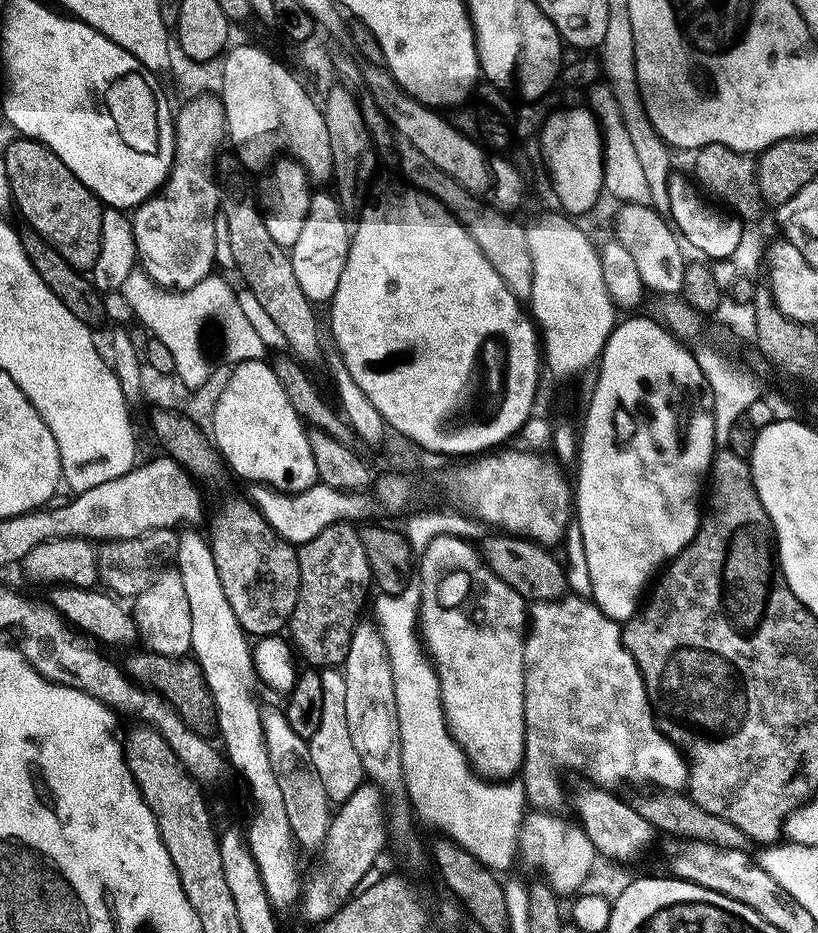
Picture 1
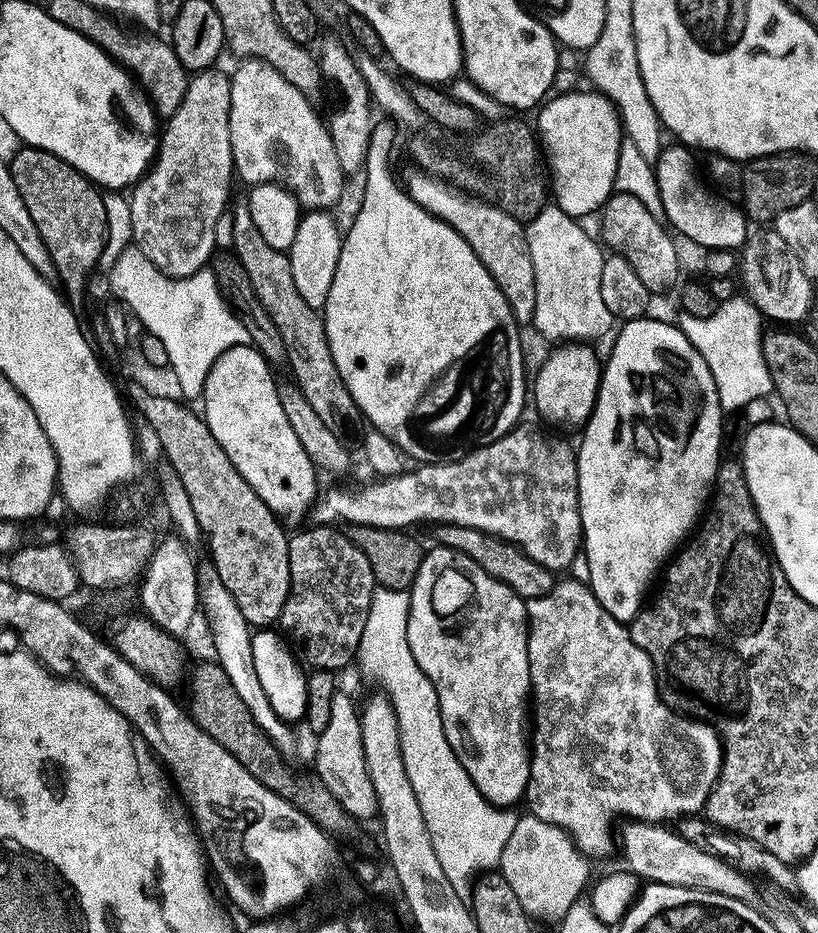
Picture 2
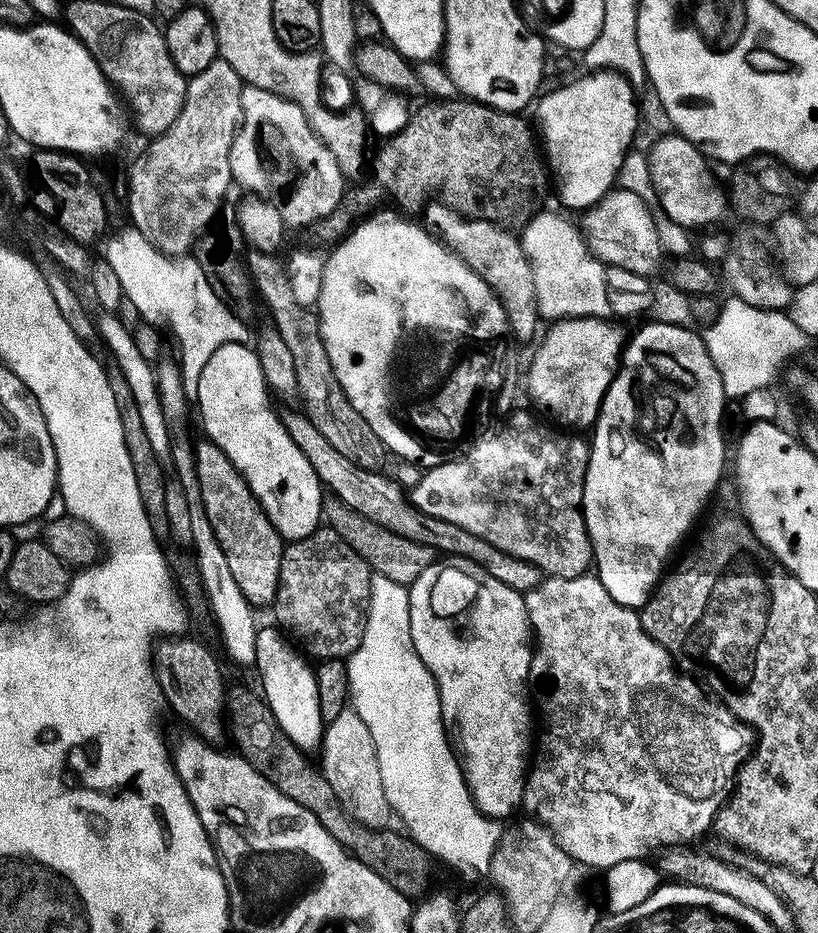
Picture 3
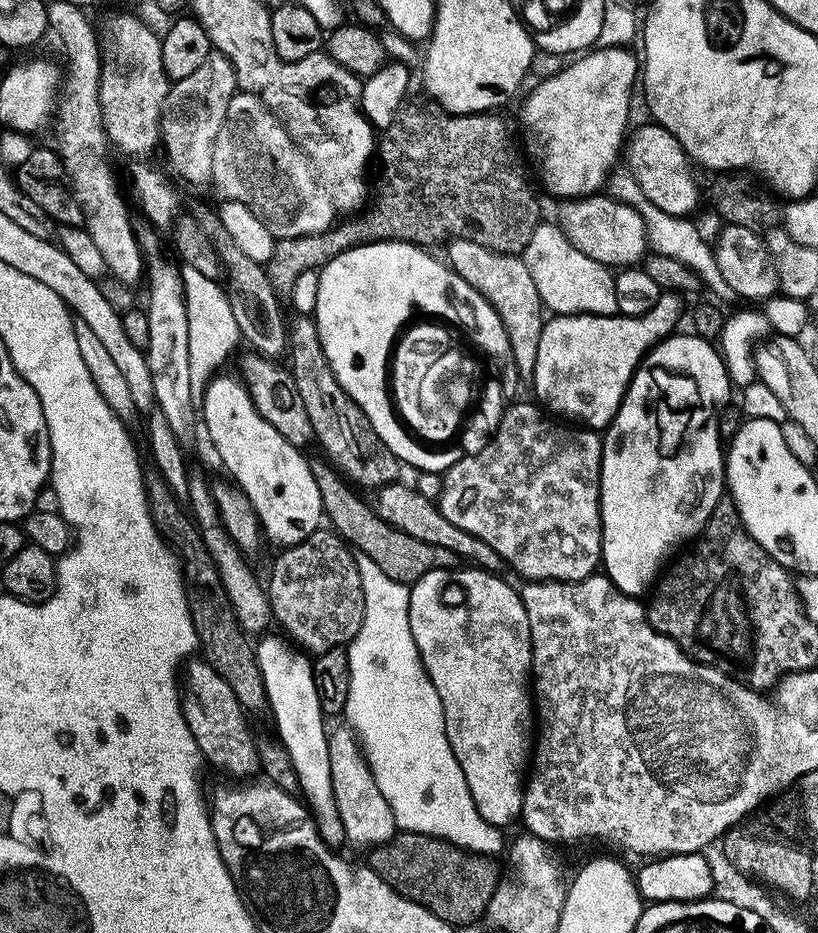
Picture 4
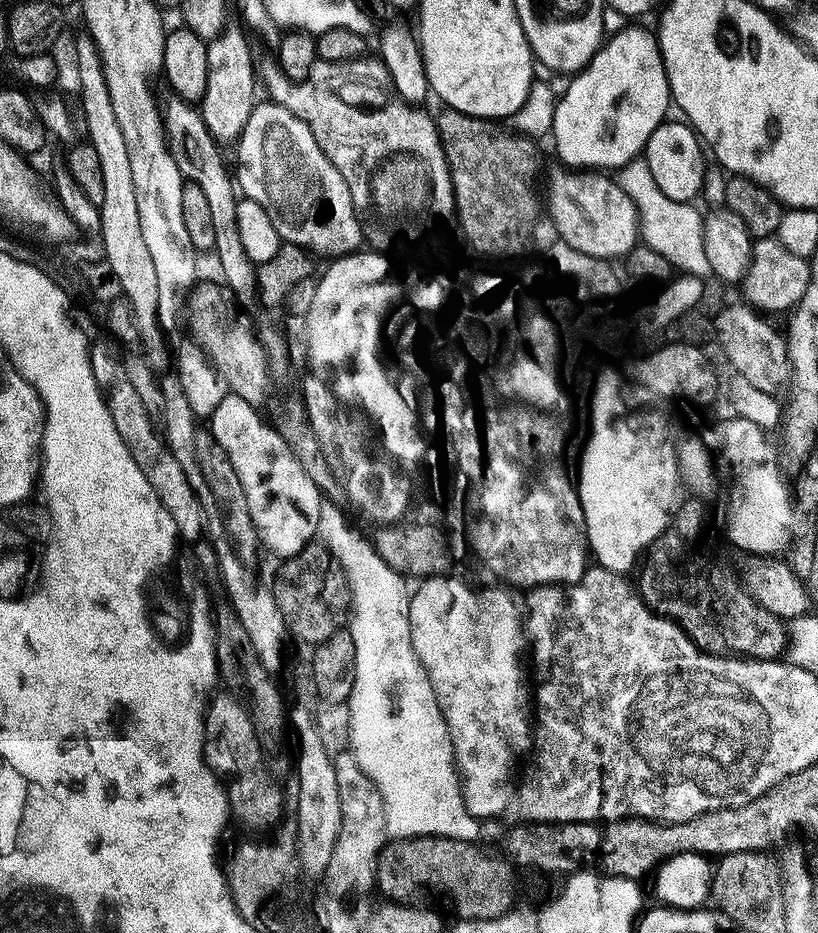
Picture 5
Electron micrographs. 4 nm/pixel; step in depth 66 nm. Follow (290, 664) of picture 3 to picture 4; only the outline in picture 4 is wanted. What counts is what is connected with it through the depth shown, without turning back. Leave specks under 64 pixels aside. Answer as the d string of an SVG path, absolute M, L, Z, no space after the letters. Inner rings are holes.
M265 635L260 644L257 643L256 660L259 662L259 668L262 670L264 685L266 686L269 709L276 720L276 728L280 731L278 736L279 743L283 745L292 760L292 769L296 772L296 783L299 791L304 791L302 795L303 803L312 814L313 820L316 821L316 831L333 850L340 850L345 847L348 835L342 824L342 814L338 812L338 802L334 798L334 774L330 770L330 746L328 737L330 728L327 728L326 717L321 709L321 699L318 698L316 684L315 667L313 661L297 647L283 640L272 636Z

